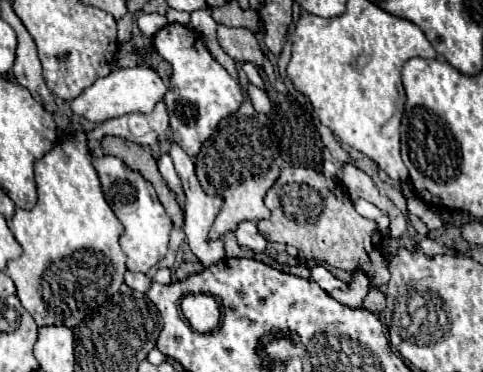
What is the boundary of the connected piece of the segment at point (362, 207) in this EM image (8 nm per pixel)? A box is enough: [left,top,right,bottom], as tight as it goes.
[355,198,389,232]

